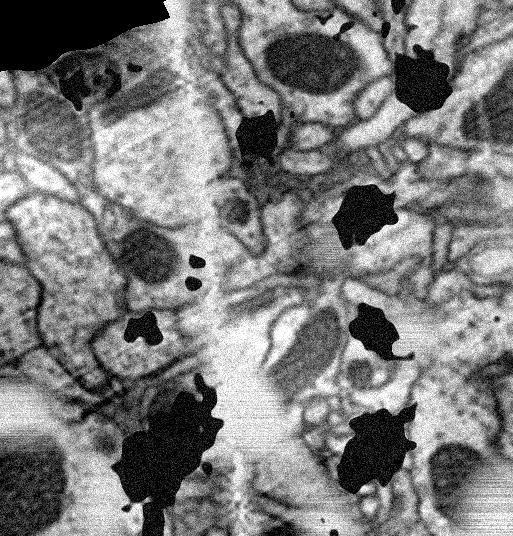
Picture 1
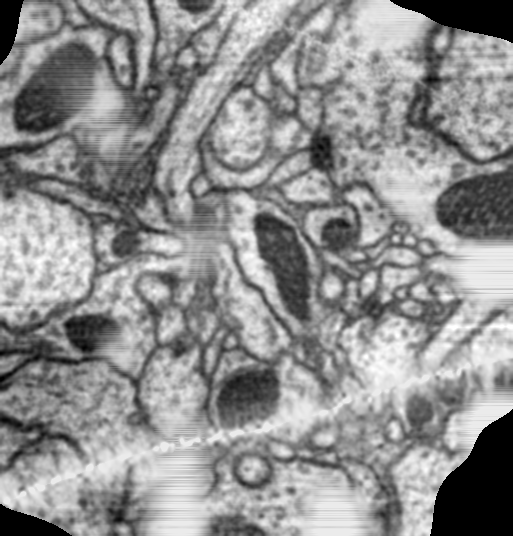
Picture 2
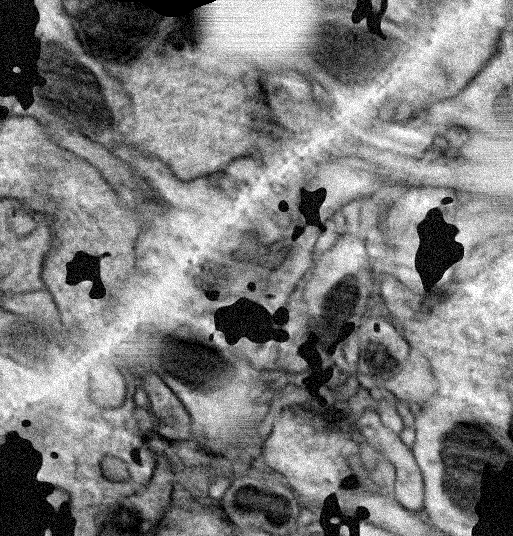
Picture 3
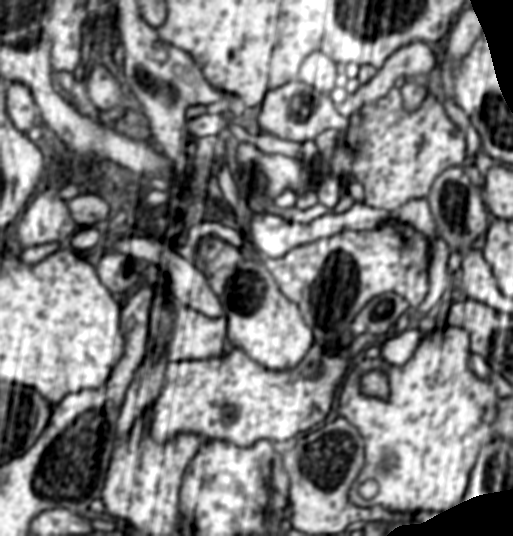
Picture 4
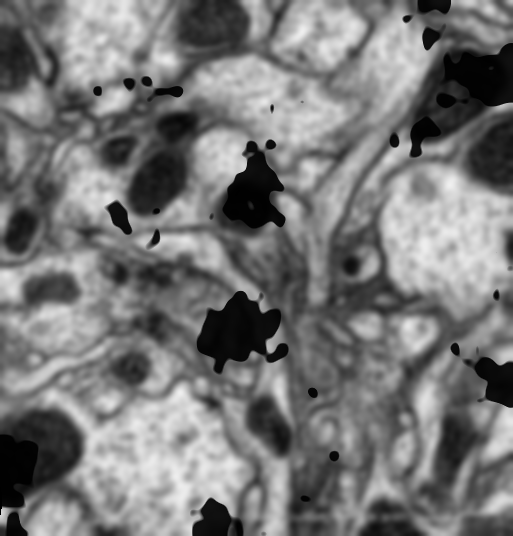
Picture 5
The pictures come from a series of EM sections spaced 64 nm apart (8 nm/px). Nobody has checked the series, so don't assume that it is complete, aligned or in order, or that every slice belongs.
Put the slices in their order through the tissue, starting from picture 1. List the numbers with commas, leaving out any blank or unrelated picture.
1, 2, 3, 4, 5

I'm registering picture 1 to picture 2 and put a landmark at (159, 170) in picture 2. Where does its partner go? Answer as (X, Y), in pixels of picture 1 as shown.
(314, 197)

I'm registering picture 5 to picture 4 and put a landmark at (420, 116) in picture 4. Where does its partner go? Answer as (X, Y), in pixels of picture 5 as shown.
(29, 320)

